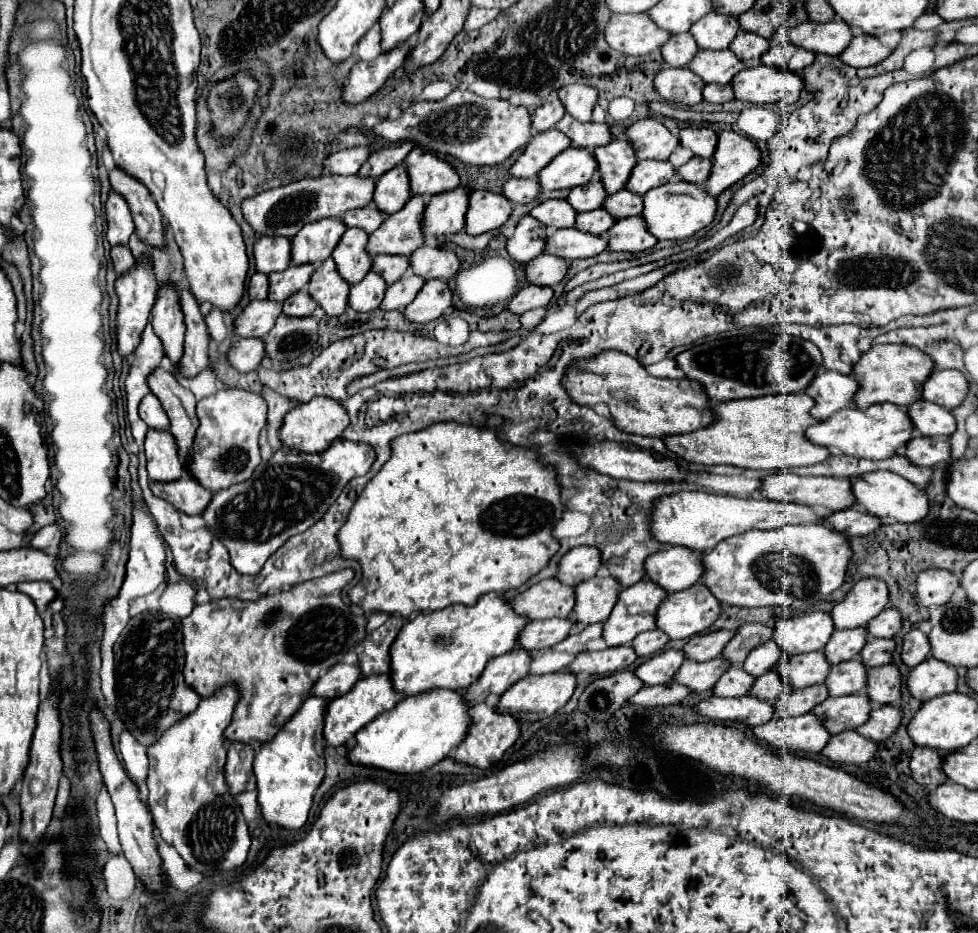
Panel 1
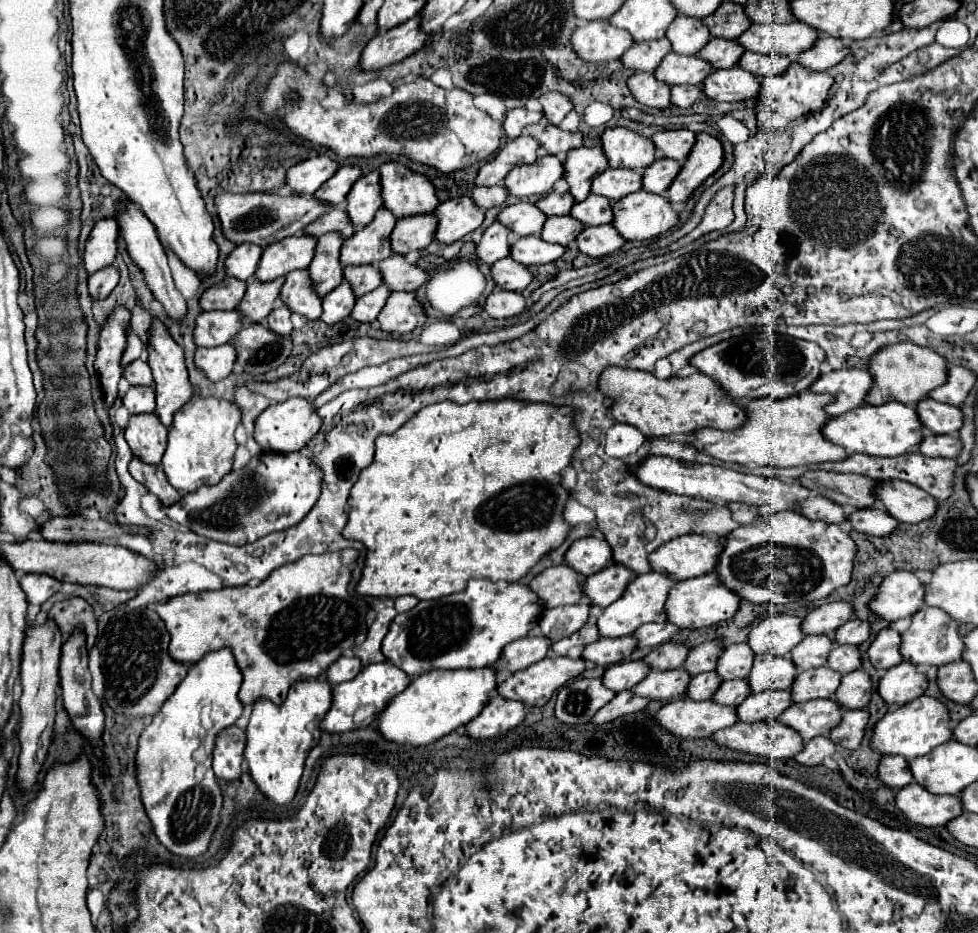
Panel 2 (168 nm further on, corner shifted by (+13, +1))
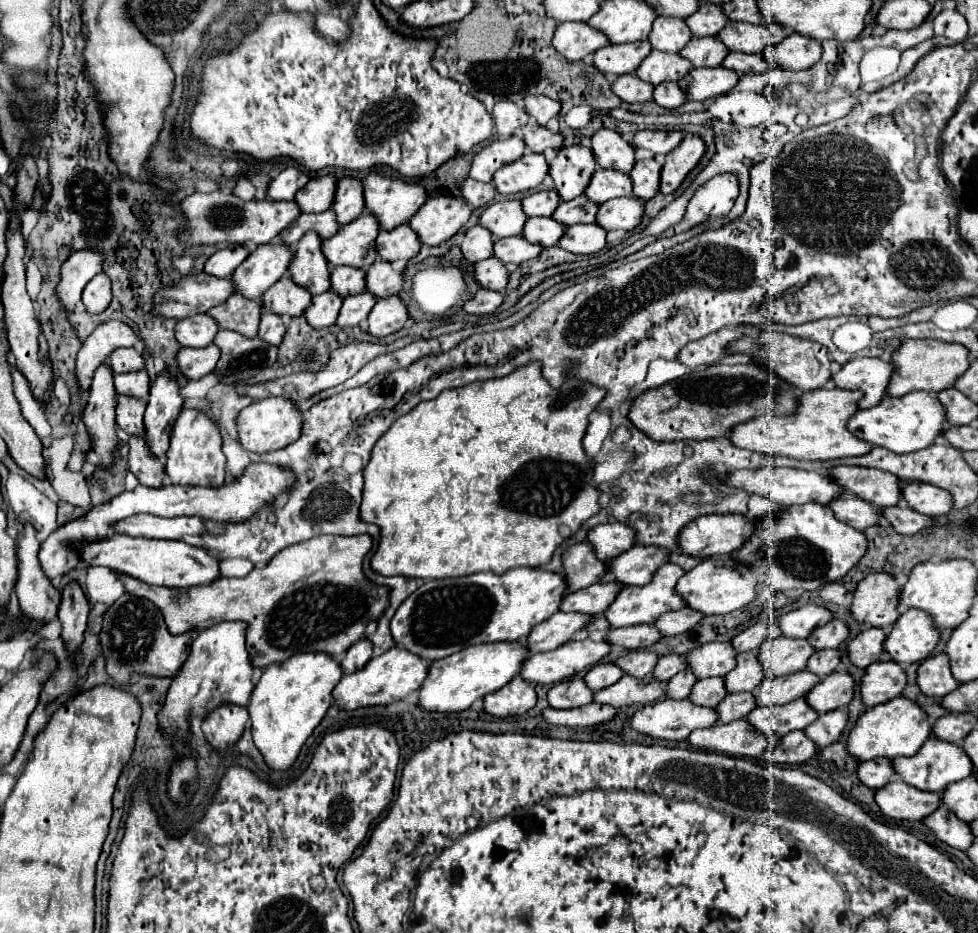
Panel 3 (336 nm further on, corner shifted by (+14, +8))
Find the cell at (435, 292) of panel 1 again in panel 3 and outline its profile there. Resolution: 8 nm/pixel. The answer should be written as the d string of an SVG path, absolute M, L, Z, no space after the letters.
M389 296L377 300L377 304L373 306L367 318L367 330L373 336L387 336L401 330L407 320L409 312L403 300L399 296Z

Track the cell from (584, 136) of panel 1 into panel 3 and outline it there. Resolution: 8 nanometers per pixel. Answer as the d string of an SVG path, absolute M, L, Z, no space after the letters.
M533 120L521 128L521 136L523 136L527 148L531 152L543 154L548 163L556 157L563 146L563 140L565 140L563 134L559 134L559 132L555 134L547 126L541 126Z

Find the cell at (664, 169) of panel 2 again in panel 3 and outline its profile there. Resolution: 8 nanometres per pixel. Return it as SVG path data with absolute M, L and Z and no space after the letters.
M655 158L649 160L637 160L633 170L629 172L629 178L633 182L633 196L641 200L651 200L659 192L659 174L663 164Z

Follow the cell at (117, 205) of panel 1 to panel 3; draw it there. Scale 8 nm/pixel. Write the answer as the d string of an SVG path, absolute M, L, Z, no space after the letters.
M93 248L75 250L67 262L61 266L61 282L57 286L57 296L63 300L67 310L73 310L81 300L81 292L85 284L103 270L105 256L101 252L93 252Z

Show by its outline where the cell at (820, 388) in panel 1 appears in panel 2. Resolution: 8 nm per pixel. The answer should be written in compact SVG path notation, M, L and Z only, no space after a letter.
M866 369L832 371L828 375L820 375L820 379L810 387L812 393L830 393L836 397L836 401L826 407L826 411L834 417L862 407L870 389L872 375Z

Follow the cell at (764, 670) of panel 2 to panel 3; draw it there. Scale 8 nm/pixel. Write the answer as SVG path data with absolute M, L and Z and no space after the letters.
M759 650L737 654L737 668L725 676L727 692L757 692L765 678L763 664L759 662Z

